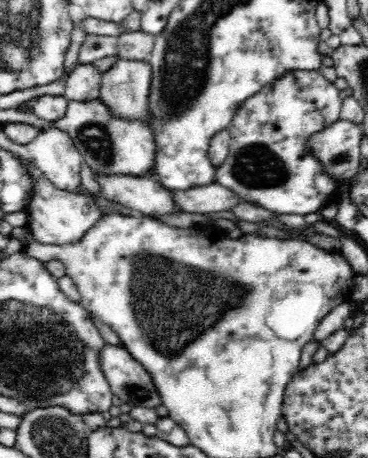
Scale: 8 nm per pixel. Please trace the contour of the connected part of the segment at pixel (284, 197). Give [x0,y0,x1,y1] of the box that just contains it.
[216,69,343,215]

